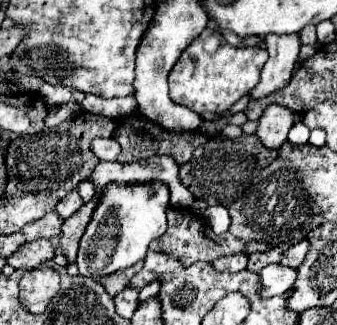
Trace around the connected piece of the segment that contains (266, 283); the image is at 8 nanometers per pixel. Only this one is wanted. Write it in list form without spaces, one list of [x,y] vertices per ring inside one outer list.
[[[269,265],[261,273],[261,297],[275,297],[285,295],[293,289],[293,283],[297,281],[297,269],[285,267],[285,265]]]

